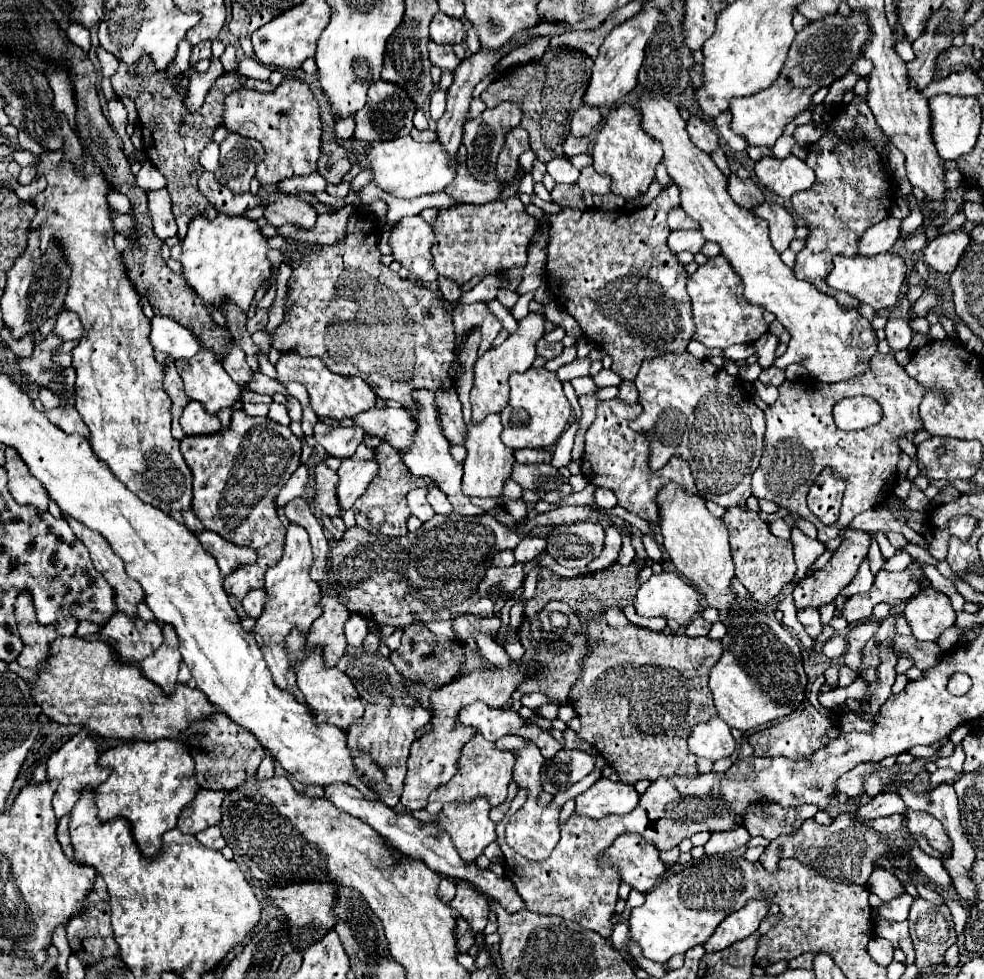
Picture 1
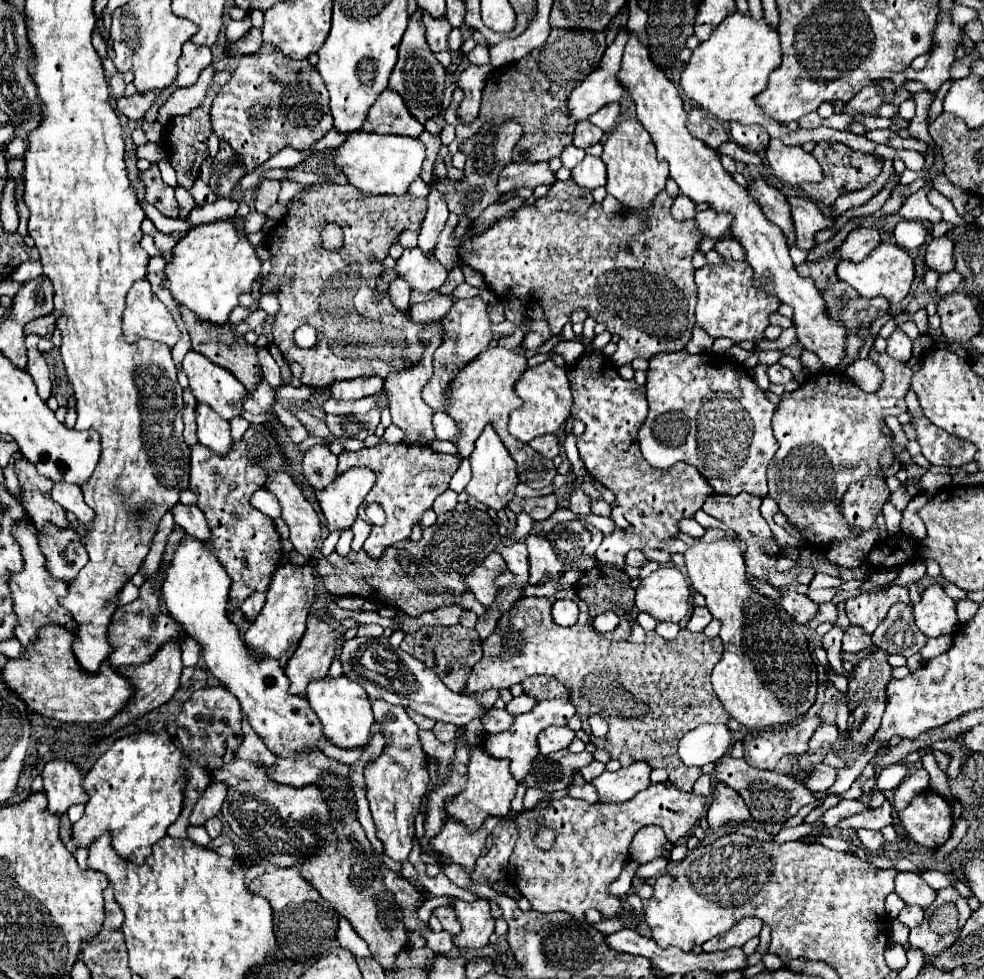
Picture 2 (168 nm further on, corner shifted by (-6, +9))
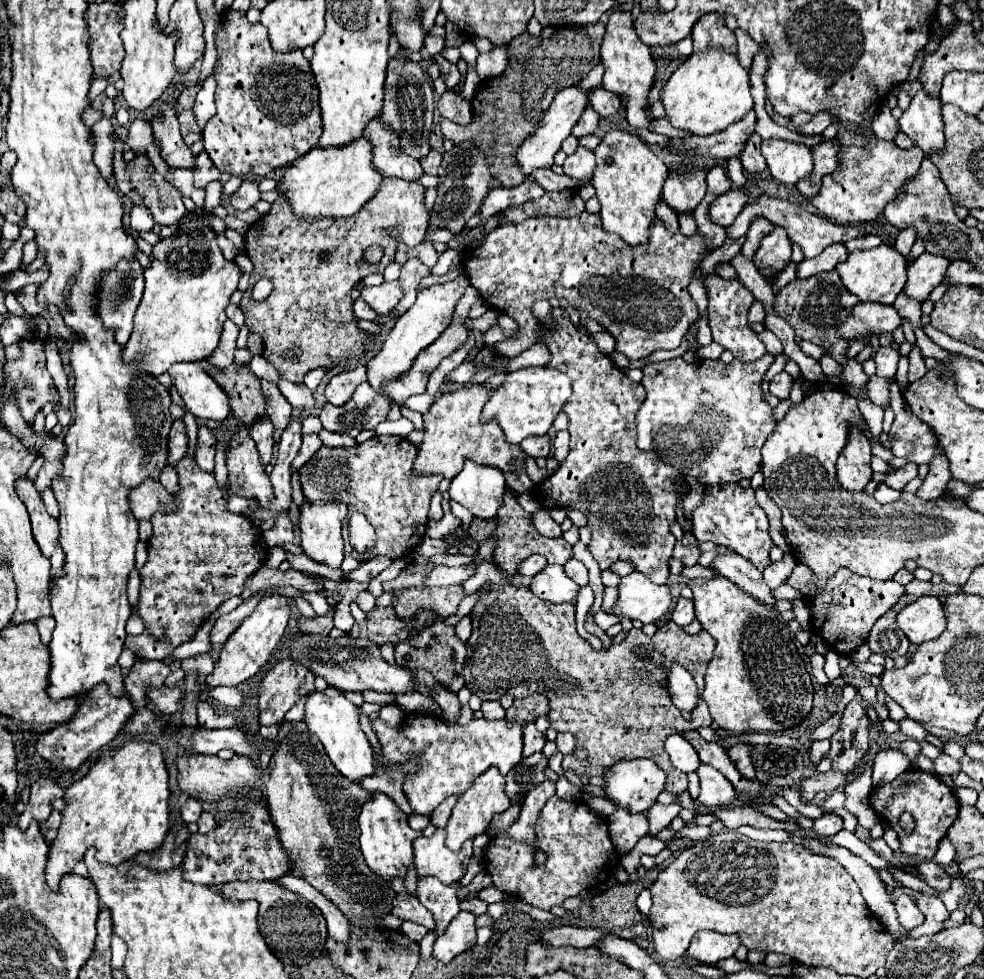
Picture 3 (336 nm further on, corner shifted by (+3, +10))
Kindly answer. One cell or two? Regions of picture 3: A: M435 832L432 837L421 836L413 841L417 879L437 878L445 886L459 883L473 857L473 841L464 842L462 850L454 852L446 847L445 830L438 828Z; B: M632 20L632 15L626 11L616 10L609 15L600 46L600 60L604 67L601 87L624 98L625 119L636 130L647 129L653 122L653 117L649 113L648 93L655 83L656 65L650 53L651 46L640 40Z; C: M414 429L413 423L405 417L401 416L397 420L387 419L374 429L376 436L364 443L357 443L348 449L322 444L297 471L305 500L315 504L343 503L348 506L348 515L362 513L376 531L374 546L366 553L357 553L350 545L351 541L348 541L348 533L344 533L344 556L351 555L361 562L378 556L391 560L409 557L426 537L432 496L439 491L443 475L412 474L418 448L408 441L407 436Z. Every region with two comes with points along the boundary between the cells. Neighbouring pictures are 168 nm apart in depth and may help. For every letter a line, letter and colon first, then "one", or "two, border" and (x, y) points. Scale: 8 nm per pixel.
A: one
B: one
C: two, border (376, 435), (396, 435), (406, 438)

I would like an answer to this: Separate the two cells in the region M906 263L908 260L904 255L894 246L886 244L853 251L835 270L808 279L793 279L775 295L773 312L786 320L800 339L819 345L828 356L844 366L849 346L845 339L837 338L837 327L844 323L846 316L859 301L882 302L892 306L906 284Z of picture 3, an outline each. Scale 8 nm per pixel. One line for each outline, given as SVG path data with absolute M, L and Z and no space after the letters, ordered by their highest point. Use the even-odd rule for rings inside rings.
M880 244L879 247L853 251L843 263L835 267L835 271L840 275L843 287L856 295L859 301L882 302L884 305L892 306L906 284L906 263L907 258L894 246Z
M832 270L808 279L793 279L775 295L772 308L775 314L792 326L800 339L819 345L828 356L844 366L847 363L846 351L849 346L845 339L837 338L837 327L844 323L846 316L858 302L856 295L843 287L837 271Z

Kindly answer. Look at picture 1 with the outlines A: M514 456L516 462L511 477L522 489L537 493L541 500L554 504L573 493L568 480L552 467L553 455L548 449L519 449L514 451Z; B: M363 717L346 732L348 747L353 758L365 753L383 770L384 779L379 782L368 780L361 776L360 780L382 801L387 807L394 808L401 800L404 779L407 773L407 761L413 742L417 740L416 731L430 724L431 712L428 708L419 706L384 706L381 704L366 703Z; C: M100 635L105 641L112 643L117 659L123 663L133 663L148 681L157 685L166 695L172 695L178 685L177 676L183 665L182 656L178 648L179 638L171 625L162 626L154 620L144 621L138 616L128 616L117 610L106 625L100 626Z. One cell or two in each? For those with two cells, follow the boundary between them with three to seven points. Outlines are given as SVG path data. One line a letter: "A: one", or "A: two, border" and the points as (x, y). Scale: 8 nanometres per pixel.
A: two, border (516, 462), (544, 462), (550, 464)
B: one
C: two, border (162, 626), (162, 643), (137, 664)

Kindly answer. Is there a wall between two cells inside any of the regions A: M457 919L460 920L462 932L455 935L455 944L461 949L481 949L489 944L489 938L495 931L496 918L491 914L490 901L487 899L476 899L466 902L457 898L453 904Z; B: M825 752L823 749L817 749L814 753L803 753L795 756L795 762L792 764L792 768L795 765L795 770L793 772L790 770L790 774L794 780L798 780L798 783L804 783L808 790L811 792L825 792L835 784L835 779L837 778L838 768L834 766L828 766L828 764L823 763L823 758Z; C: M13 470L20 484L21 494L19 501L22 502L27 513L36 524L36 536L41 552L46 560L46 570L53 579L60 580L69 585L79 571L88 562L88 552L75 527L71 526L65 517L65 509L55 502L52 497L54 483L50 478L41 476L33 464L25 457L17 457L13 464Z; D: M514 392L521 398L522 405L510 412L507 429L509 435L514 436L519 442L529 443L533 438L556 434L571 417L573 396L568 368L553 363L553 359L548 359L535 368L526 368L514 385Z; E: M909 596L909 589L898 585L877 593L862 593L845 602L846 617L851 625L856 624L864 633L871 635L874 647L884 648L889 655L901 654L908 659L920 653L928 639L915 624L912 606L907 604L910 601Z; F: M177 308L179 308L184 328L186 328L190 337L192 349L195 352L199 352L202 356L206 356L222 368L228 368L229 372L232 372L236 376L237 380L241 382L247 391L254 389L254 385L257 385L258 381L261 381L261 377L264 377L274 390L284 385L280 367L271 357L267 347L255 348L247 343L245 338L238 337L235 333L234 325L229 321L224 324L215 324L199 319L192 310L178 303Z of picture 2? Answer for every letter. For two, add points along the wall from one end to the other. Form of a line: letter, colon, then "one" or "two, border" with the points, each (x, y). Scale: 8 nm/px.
A: one
B: two, border (823, 764), (820, 764), (811, 773), (805, 784)
C: two, border (70, 526), (61, 527), (49, 521), (37, 528)
D: one
E: two, border (906, 603), (895, 603), (886, 612), (871, 635)
F: two, border (256, 348), (255, 354), (262, 376)

